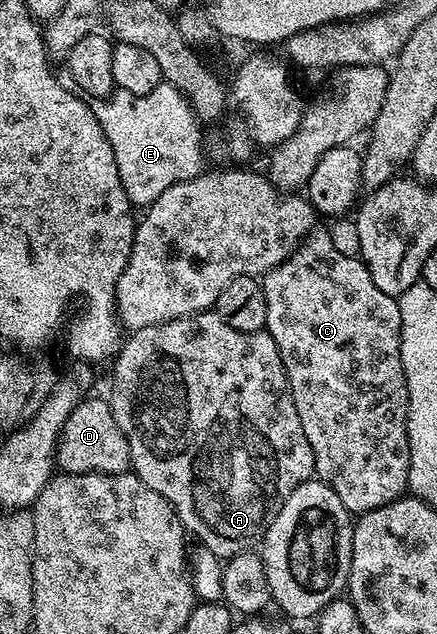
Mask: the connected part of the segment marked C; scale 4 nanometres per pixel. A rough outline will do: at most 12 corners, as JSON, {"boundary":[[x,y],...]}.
{"boundary":[[330,232],[263,275],[315,478],[408,491],[397,296]]}

